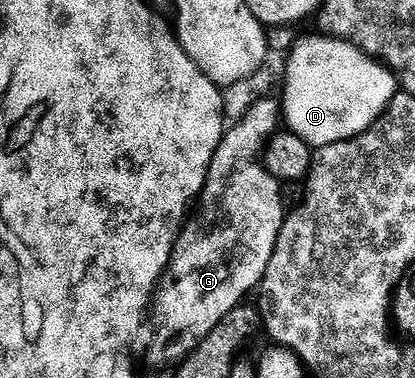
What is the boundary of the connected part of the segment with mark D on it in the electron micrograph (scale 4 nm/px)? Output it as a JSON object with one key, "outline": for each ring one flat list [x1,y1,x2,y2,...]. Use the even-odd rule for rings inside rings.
{"outline":[[301,36,288,53,283,81,283,120,310,148,354,140,382,119,397,96,399,81,390,68,361,48,336,36],[289,123,289,124,288,124]]}

